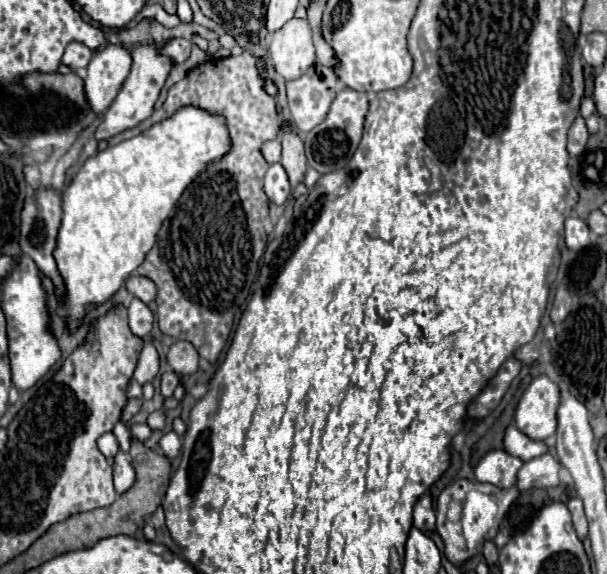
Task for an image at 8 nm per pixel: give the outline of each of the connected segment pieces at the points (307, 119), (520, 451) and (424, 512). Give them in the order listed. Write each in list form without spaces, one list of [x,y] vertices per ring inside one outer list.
[[[312,65],[300,79],[286,83],[288,109],[298,133],[308,133],[320,125],[340,89],[334,71],[326,65]]]
[[[510,425],[506,429],[504,447],[506,447],[508,453],[512,453],[514,457],[520,457],[522,461],[530,461],[534,457],[540,457],[540,455],[548,453],[548,445],[544,441],[534,441],[530,437],[526,437],[524,433],[520,433],[516,429],[516,425]]]
[[[430,495],[420,497],[418,503],[414,505],[414,527],[424,533],[436,531],[436,513],[434,513]]]

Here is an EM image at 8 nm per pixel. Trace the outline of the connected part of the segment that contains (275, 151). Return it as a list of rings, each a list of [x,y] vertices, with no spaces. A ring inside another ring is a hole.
[[[274,139],[274,141],[266,141],[262,145],[262,153],[264,153],[264,159],[268,163],[278,163],[280,157],[282,157],[282,149],[280,149],[280,141]]]

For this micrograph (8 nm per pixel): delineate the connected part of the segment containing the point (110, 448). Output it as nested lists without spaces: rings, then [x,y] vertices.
[[[114,433],[102,435],[102,437],[98,439],[98,447],[100,447],[100,451],[102,451],[108,459],[112,459],[112,457],[118,453],[118,441],[116,441]]]

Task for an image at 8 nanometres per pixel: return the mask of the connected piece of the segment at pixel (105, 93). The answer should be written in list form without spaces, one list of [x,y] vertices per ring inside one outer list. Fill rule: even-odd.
[[[108,45],[94,53],[94,57],[88,63],[88,77],[84,79],[86,97],[90,103],[90,109],[94,113],[102,113],[110,107],[110,103],[116,99],[118,91],[122,89],[124,81],[128,79],[128,73],[132,69],[132,49],[124,45]]]

